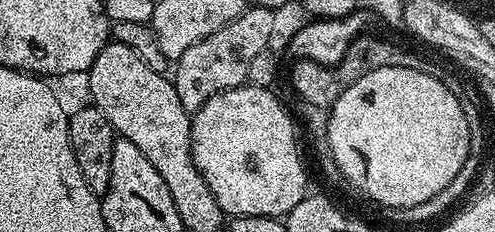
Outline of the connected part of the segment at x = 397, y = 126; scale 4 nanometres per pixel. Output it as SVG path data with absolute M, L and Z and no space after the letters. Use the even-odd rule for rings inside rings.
M386 66L385 68L375 68L362 78L358 78L353 85L342 92L341 97L330 107L328 113L329 128L328 138L330 148L333 151L334 162L341 170L343 179L349 184L352 183L364 196L369 196L376 204L385 204L385 209L391 210L396 207L418 206L425 203L428 199L434 198L440 191L444 190L450 182L454 180L462 170L471 150L471 127L469 113L461 104L461 97L455 96L438 78L420 70L404 69L398 66Z

